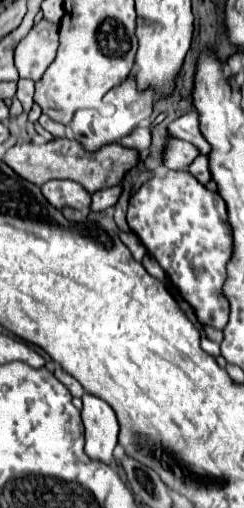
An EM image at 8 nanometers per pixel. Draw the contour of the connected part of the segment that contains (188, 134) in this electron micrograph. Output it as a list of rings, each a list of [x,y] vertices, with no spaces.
[[[186,112],[178,120],[174,120],[168,126],[168,134],[172,138],[180,138],[180,140],[186,140],[186,142],[194,144],[200,150],[200,154],[208,154],[208,142],[204,140],[204,136],[200,132],[200,124],[198,124],[196,112]]]

